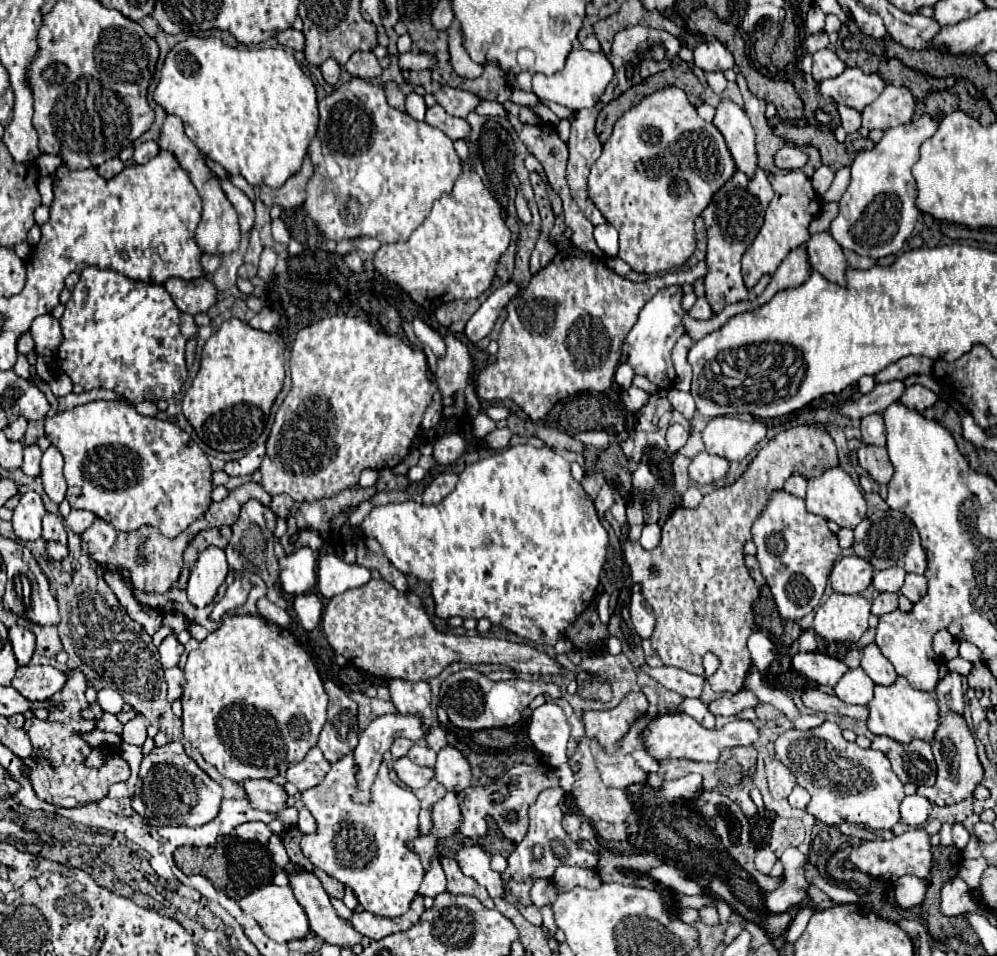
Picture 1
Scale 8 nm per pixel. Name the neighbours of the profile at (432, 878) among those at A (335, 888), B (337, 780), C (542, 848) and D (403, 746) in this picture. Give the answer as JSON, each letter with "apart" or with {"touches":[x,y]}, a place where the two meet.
{"A":"apart","B":{"touches":[421,882]},"C":"apart","D":"apart"}

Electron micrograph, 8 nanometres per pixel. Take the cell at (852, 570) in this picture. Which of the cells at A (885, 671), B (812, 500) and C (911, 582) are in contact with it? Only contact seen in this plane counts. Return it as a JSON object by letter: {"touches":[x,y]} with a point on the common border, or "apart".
{"A":"apart","B":"apart","C":"apart"}

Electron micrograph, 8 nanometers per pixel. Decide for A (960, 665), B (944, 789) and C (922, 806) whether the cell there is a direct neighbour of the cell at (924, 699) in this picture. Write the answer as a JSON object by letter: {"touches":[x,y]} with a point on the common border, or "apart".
{"A":"apart","B":{"touches":[935,728]},"C":"apart"}

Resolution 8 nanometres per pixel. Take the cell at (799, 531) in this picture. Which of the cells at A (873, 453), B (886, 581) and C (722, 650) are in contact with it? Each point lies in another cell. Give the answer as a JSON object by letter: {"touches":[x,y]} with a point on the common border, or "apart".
{"A":"apart","B":"apart","C":{"touches":[761,510]}}

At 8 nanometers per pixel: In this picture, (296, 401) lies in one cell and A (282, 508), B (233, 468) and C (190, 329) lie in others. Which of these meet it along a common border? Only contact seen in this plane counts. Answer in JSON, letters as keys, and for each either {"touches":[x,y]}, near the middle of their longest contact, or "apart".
{"A":{"touches":[286,494]},"B":{"touches":[264,456]},"C":"apart"}

